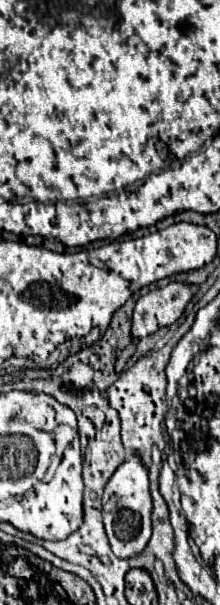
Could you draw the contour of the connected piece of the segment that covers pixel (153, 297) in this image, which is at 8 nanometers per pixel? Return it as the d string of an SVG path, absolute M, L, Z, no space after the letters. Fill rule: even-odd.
M169 283L167 287L149 291L137 301L131 321L131 335L141 339L161 327L173 325L183 315L191 295L189 285L185 283Z

